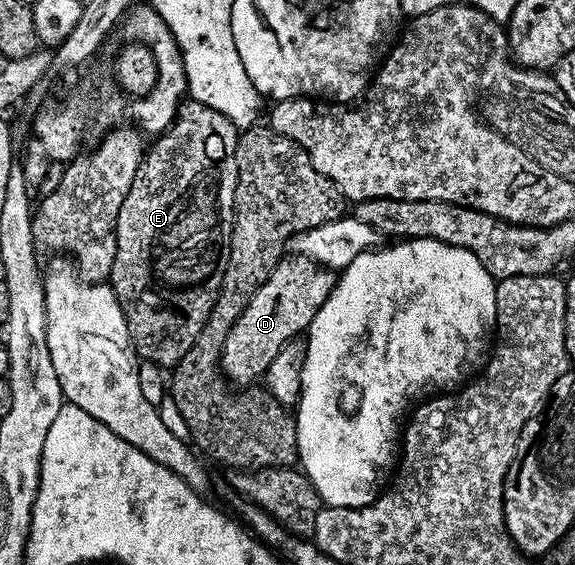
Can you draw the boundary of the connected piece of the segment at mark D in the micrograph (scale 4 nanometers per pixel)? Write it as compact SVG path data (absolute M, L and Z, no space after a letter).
M292 254L289 257L289 260L288 257L281 259L261 279L265 280L261 282L260 289L249 295L246 310L242 310L242 314L232 323L220 355L220 371L229 385L255 385L274 362L279 348L307 329L314 314L336 288L338 276L333 269L307 256Z

